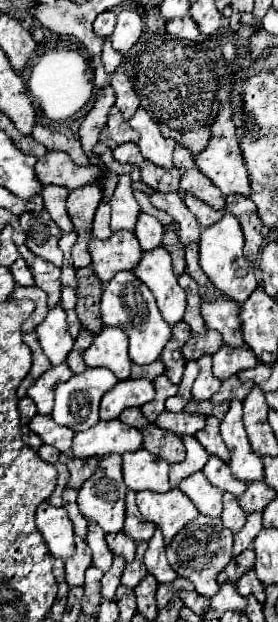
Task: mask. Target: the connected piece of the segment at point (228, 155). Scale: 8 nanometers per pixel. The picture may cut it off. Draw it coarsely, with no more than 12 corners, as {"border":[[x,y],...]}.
{"border":[[228,79],[222,109],[196,167],[222,195],[250,195],[250,181],[230,113]]}

